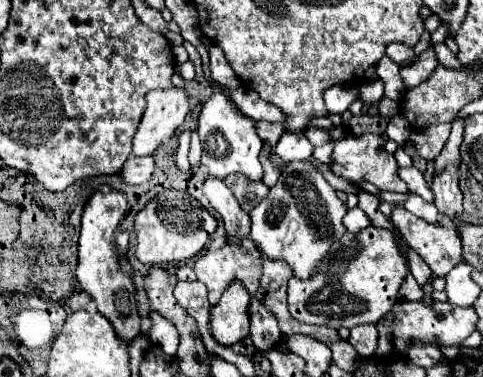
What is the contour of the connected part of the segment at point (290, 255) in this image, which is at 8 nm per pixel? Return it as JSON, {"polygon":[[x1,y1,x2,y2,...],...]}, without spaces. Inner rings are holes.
{"polygon":[[287,162,267,198,249,214,253,222,251,240,259,252,265,252,273,260,285,260,293,268,293,274,305,280,327,254,329,246,345,234,345,214,347,206,337,198,335,188,331,188,315,164]]}

